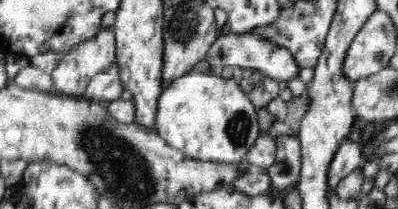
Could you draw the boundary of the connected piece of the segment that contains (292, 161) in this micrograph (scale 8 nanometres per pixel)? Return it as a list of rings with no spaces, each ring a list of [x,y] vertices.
[[[282,134],[275,137],[276,159],[266,172],[271,185],[281,193],[290,188],[300,177],[301,145],[298,136]]]

